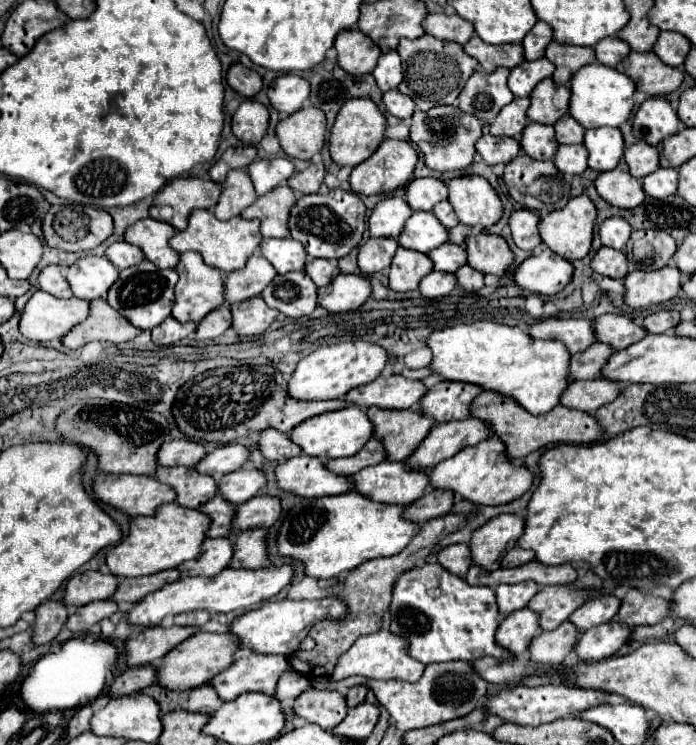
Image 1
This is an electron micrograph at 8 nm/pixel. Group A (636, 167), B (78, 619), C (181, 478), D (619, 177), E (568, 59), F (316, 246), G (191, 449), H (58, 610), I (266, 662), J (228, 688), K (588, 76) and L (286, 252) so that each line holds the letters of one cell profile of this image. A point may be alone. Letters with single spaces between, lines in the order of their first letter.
A
B
C
D
E
F
G
H
I J
K
L

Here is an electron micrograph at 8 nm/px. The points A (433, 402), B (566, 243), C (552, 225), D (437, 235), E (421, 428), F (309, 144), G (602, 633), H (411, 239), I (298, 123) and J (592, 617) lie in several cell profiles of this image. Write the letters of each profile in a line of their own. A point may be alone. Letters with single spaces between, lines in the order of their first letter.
A
B C
D H
E
F I
G
J

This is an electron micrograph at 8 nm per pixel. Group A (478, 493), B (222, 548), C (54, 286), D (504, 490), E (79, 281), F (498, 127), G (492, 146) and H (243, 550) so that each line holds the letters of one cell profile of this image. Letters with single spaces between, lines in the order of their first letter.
A D
B
C
E
F
G
H

